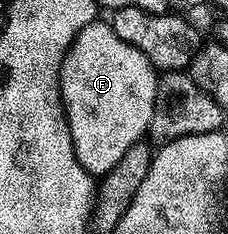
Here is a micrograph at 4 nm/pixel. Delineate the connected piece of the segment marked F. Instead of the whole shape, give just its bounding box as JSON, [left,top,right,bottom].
[59,21,158,176]

